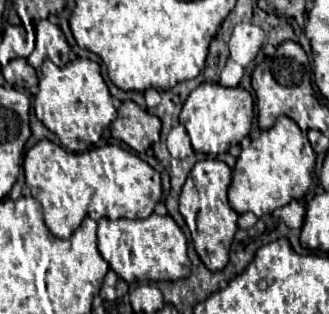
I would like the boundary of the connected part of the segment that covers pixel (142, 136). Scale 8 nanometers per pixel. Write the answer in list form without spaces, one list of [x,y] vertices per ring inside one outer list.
[[[123,101],[117,109],[117,119],[111,123],[111,137],[129,145],[133,151],[143,153],[159,141],[161,121],[149,115],[133,101]]]

